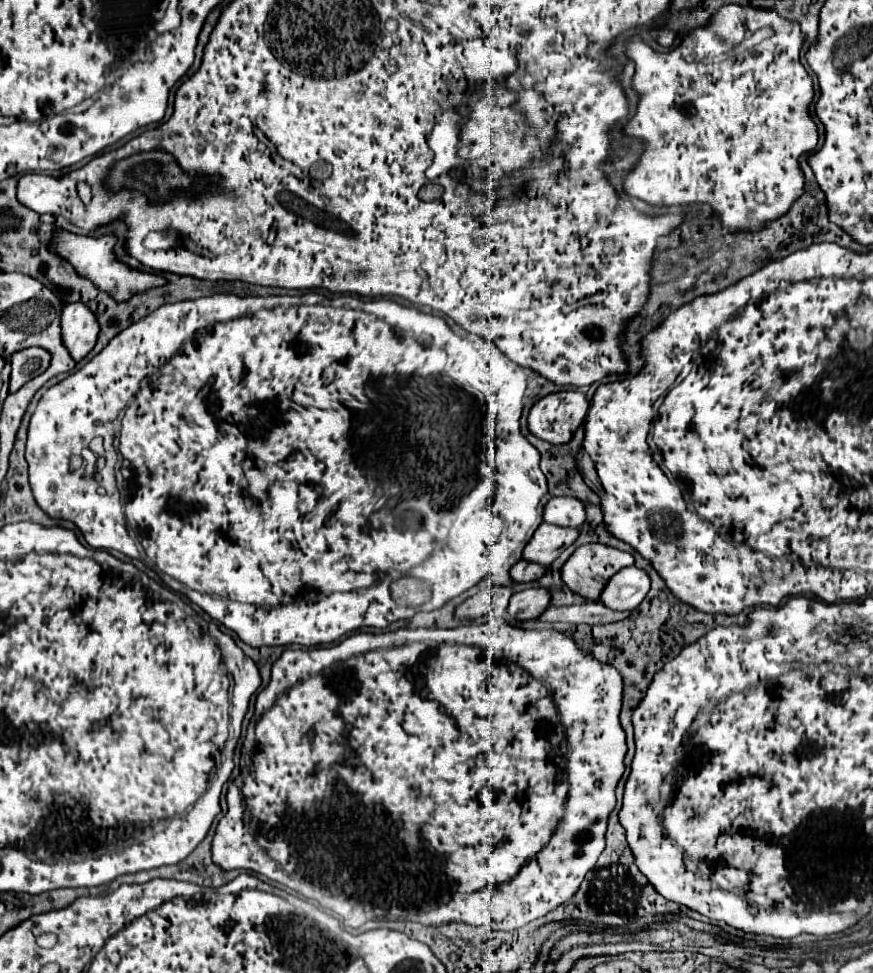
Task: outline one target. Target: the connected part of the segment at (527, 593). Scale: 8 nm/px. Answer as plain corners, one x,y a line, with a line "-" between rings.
536,586
536,588
528,588
522,592
516,592
510,598
508,604
508,614
520,620
536,620
538,614
542,614
542,610
546,610
546,606
550,606
552,594
550,590

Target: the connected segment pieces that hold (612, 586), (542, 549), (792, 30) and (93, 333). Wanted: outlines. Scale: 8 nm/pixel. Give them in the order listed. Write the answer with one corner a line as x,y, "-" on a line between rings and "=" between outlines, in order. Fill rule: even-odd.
628,566
620,570
606,584
600,600
612,610
632,610
650,592
650,576
638,566
=
540,524
534,532
534,538
524,548
524,558
530,562
538,562
542,566
550,566
564,548
572,546
580,536
580,528
558,528
554,524
=
722,6
718,10
718,14
712,18
712,24
708,28
700,28
690,32
688,36
684,36
682,44
676,50
668,52
668,54
658,54
654,50
650,50
650,46
646,46
640,38
632,38
628,42
628,58
636,64
636,74
632,80
632,86
636,92
640,92
640,104
638,104
638,112
636,116
624,126
624,132
628,136
634,138
642,138
646,144
646,152
640,156
638,168
626,178
626,194
640,198
648,204
664,204
664,206
678,206
682,204
710,204
718,218
722,220
722,224
728,230
760,230
762,226
774,222
774,218
780,218
782,214
788,212
788,208
792,206
792,202
802,194
804,188
804,174
800,172
798,166
798,156
802,152
810,152
816,146
816,124
812,122
810,114
808,114
808,104
812,102
814,90
812,90
812,78
806,74
804,66
800,64
800,46
802,46
804,34
800,32
800,26
796,22
788,22
784,18
780,18
774,10
760,10
760,8
742,8
742,6
-
726,182
726,198
724,192
720,194
720,184
-
698,186
700,190
716,190
720,196
720,202
686,202
688,198
696,198
698,194
=
82,302
66,304
62,310
62,340
70,356
80,362
96,346
100,334
98,320

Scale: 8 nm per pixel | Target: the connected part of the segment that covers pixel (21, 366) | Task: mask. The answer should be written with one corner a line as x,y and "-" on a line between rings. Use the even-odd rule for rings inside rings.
26,348
12,356
12,374
10,374
10,392
22,388
28,380
40,376
50,366
50,352
44,348

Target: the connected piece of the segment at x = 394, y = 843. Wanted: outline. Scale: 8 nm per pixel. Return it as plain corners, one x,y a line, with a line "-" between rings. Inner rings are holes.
490,620
490,624
486,622
486,624
468,624
468,626
458,626
458,628
448,628
448,630
444,630
444,628
402,628
402,630
396,630
396,632
388,632
388,634
366,634
366,632
360,632
360,634
354,634
354,636
350,636
350,638
346,638
346,640
342,640
340,644
334,644
334,646
330,646
330,648
312,648
312,650
284,650
282,652
282,656
274,662
274,666
272,666
272,676
270,676
270,682
268,682
268,686
256,696
256,704
254,716
248,726
247,734
245,740
243,742
243,746
256,746
256,742
258,742
258,746
260,746
260,752
256,754
256,758
250,758
247,761
247,757
251,757
254,752
251,752
251,749
245,750
245,754
241,758
241,769
242,772
240,776
234,779
230,785
228,786
228,791
226,794
226,802
228,802
228,812
226,812
226,816
218,822
218,826
216,826
216,834
214,834
214,840
212,840
212,858
214,858
214,864
218,864
218,868
222,868
224,872
230,872
230,870
250,870
250,872
256,872
256,874
262,874
262,876
266,876
268,880
272,880
272,882
276,882
276,884
284,884
284,886
288,886
288,876
284,874
284,872
288,872
290,874
290,904
294,904
294,906
298,906
300,910
304,910
306,914
308,914
308,904
314,904
322,914
326,914
326,916
330,916
330,918
334,918
336,920
336,926
334,926
334,936
336,936
336,941
338,944
343,944
344,939
346,939
346,932
343,932
343,924
346,928
360,928
364,922
368,922
368,920
408,920
408,922
418,922
418,924
424,924
424,926
444,926
444,924
450,924
450,922
462,922
462,924
470,924
470,926
490,926
492,930
506,930
506,932
510,932
510,930
518,930
518,928
522,928
522,926
526,926
528,922
532,922
532,920
536,920
536,918
542,918
542,916
546,916
548,912
552,912
552,910
556,910
560,904
564,904
564,902
568,902
576,892
578,892
578,886
582,884
582,880
584,880
584,876
586,876
586,872
590,872
592,868
594,868
594,862
598,860
598,856
602,854
602,850
606,848
606,826
608,826
608,814
614,810
614,806
616,806
616,798
614,798
614,790
616,790
616,784
618,784
618,780
620,780
620,776
622,776
622,772
624,772
624,756
626,756
626,736
624,736
624,730
622,730
622,726
620,726
620,720
618,720
618,716
620,716
620,708
622,708
622,676
618,674
618,670
614,670
614,666
610,666
610,664
606,664
606,662
598,662
598,660
594,660
592,658
592,654
590,652
586,652
586,650
582,650
572,638
568,638
564,632
558,632
558,630
524,630
524,628
520,628
520,626
512,626
510,622
506,622
506,620
-
542,682
550,688
550,692
552,692
552,698
556,700
556,706
558,706
558,710
556,710
556,706
554,706
554,700
550,698
550,692
546,690
546,686
542,684
-
240,786
242,786
242,794
244,794
244,804
246,804
246,810
254,816
254,818
258,818
260,822
264,822
264,824
268,824
268,826
276,826
276,824
280,824
280,820
282,820
282,816
286,816
288,812
290,812
290,816
292,818
296,818
296,836
290,836
290,838
286,838
286,842
288,842
288,846
290,846
290,858
288,858
288,864
286,866
282,866
284,868
284,872
276,866
276,862
272,860
272,858
268,858
268,854
266,852
262,852
262,848
256,844
256,840
252,838
252,834
248,832
248,828
244,826
244,820
242,820
242,812
244,812
244,804
242,804
242,794
240,794
-
568,796
568,800
566,800
566,814
564,814
564,818
562,818
562,798
566,798
-
332,806
342,806
342,812
336,812
336,808
332,808
-
344,814
348,814
348,818
354,818
354,828
362,828
362,832
358,834
358,836
354,836
354,834
350,834
350,826
344,826
346,824
346,818
344,818
-
432,852
434,854
438,854
438,856
442,856
444,858
444,872
442,874
446,874
450,880
454,880
456,882
456,892
454,890
446,890
446,886
448,886
448,880
446,880
446,876
440,876
440,870
434,870
434,866
432,866

